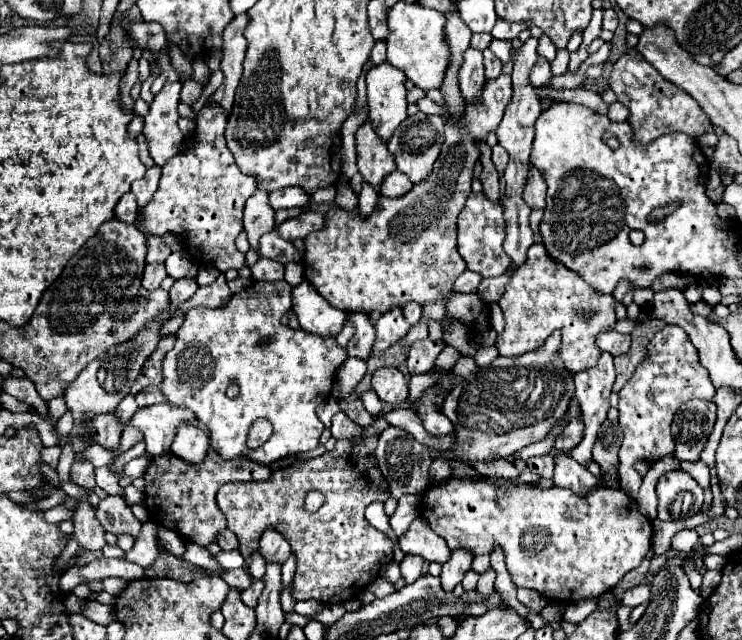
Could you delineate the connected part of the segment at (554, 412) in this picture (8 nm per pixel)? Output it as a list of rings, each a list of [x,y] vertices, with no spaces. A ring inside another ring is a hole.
[[[555,330],[539,350],[531,350],[523,356],[513,356],[513,358],[499,356],[491,362],[491,368],[489,366],[479,368],[475,374],[469,374],[467,378],[455,384],[455,388],[445,398],[441,412],[455,424],[457,458],[483,462],[489,456],[509,456],[533,442],[547,438],[547,434],[565,418],[575,394],[575,386],[573,386],[573,374],[569,374],[569,370],[559,358],[559,342],[561,334],[559,330]]]

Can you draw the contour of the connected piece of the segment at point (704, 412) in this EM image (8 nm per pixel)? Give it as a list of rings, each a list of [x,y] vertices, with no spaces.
[[[705,400],[685,402],[673,418],[675,458],[699,460],[717,420],[717,406]]]

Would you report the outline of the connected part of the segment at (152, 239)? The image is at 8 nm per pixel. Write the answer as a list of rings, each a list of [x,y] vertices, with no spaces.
[[[142,231],[147,239],[147,256],[145,260],[151,264],[151,262],[165,262],[165,258],[171,254],[169,246],[163,242],[161,236],[153,236],[147,232]]]

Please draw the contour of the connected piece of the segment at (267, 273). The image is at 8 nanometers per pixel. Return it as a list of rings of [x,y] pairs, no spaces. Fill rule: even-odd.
[[[259,258],[255,266],[251,268],[253,280],[283,280],[283,264],[281,262],[271,262],[269,258]]]

